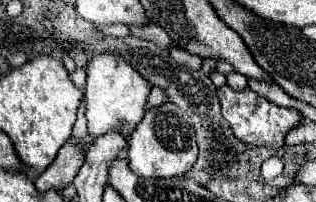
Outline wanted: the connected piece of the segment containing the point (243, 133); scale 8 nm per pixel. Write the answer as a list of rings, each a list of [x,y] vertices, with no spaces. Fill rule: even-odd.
[[[229,86],[217,88],[217,96],[221,102],[221,114],[229,122],[233,134],[249,146],[265,146],[265,148],[281,148],[285,134],[299,124],[299,112],[291,108],[281,108],[275,106],[273,102],[265,100],[263,96],[255,94],[253,90],[231,90]]]

